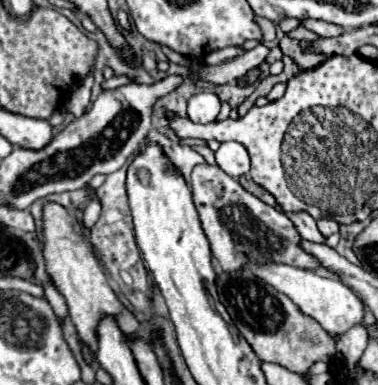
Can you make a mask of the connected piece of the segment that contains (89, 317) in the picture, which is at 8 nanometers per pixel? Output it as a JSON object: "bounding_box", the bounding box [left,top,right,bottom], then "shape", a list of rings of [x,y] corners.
{"bounding_box":[44,202,140,354],"shape":[[[48,202],[44,206],[44,256],[46,256],[50,278],[54,280],[56,288],[64,294],[68,302],[68,314],[78,330],[78,336],[84,344],[88,344],[92,354],[96,354],[98,348],[98,334],[96,334],[98,322],[104,316],[114,316],[118,328],[122,330],[128,342],[140,336],[140,322],[114,294],[94,252],[88,248],[82,234],[76,232],[72,216],[60,204],[54,202]]]}

